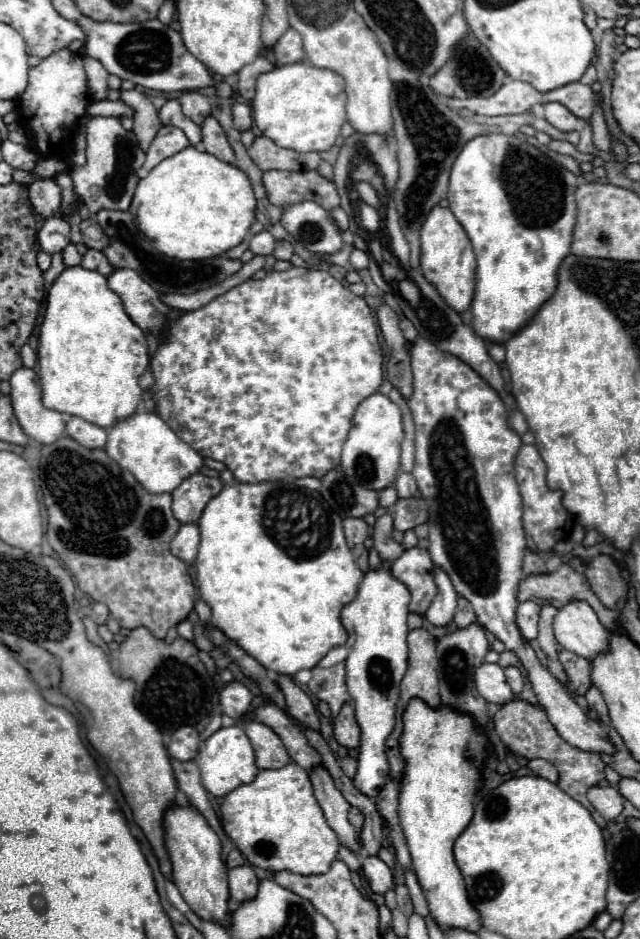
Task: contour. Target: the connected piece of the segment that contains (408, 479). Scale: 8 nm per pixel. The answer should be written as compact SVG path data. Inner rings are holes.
M404 471L398 475L394 487L398 491L398 497L414 497L418 493L418 487L416 487L412 473L404 473Z

